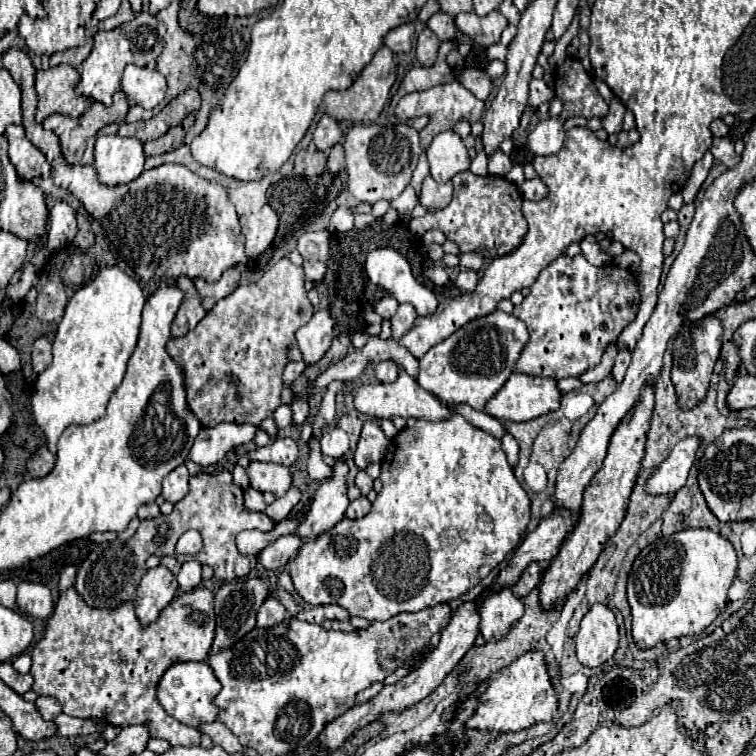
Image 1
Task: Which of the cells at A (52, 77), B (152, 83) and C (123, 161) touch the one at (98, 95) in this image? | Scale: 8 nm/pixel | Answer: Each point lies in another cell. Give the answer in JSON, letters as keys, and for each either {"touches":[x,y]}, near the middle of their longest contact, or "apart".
{"A":{"touches":[77,83]},"B":{"touches":[122,74]},"C":"apart"}

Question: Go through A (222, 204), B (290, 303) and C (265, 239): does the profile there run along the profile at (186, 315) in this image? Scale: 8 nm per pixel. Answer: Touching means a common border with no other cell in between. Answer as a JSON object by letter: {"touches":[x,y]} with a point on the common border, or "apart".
{"A":{"touches":[184,276]},"B":{"touches":[192,328]},"C":"apart"}

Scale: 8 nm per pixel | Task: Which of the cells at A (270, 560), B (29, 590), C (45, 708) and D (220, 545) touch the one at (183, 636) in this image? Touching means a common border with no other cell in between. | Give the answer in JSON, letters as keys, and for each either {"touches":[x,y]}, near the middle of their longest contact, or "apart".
{"A":"apart","B":{"touches":[53,608]},"C":{"touches":[54,699]},"D":{"touches":[99,608]}}

